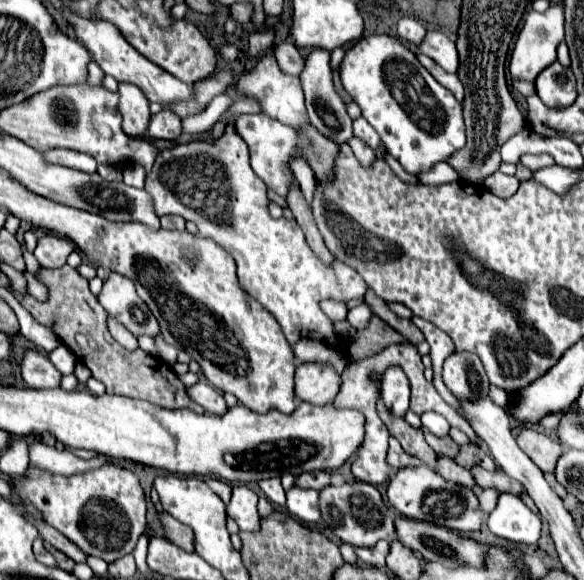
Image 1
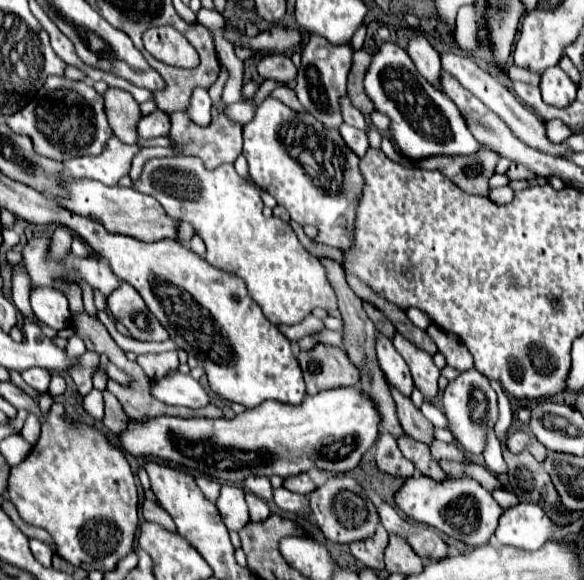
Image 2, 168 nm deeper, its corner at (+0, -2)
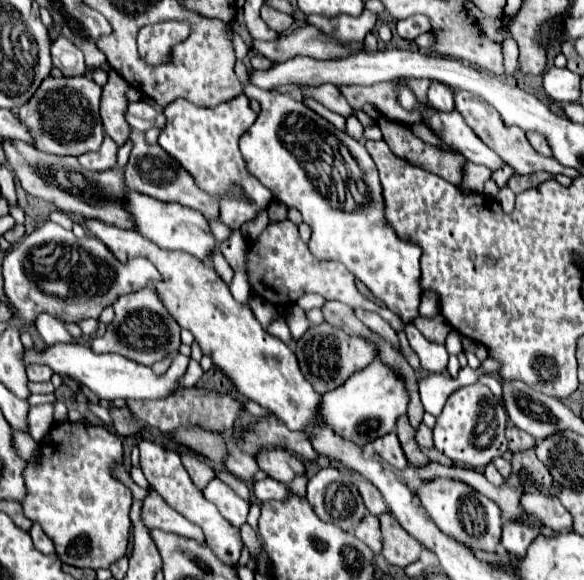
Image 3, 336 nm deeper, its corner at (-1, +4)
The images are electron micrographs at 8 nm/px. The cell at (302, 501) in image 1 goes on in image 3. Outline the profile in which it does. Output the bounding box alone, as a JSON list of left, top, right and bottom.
[254,478,288,502]

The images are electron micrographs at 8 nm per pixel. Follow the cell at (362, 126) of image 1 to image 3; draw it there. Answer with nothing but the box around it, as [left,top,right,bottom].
[302,84,354,118]

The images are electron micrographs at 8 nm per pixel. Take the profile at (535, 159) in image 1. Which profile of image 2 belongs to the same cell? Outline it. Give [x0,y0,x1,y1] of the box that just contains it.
[505,164,535,180]

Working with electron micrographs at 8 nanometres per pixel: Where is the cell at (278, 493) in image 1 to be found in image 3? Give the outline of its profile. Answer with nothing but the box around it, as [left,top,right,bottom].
[224,446,260,482]

